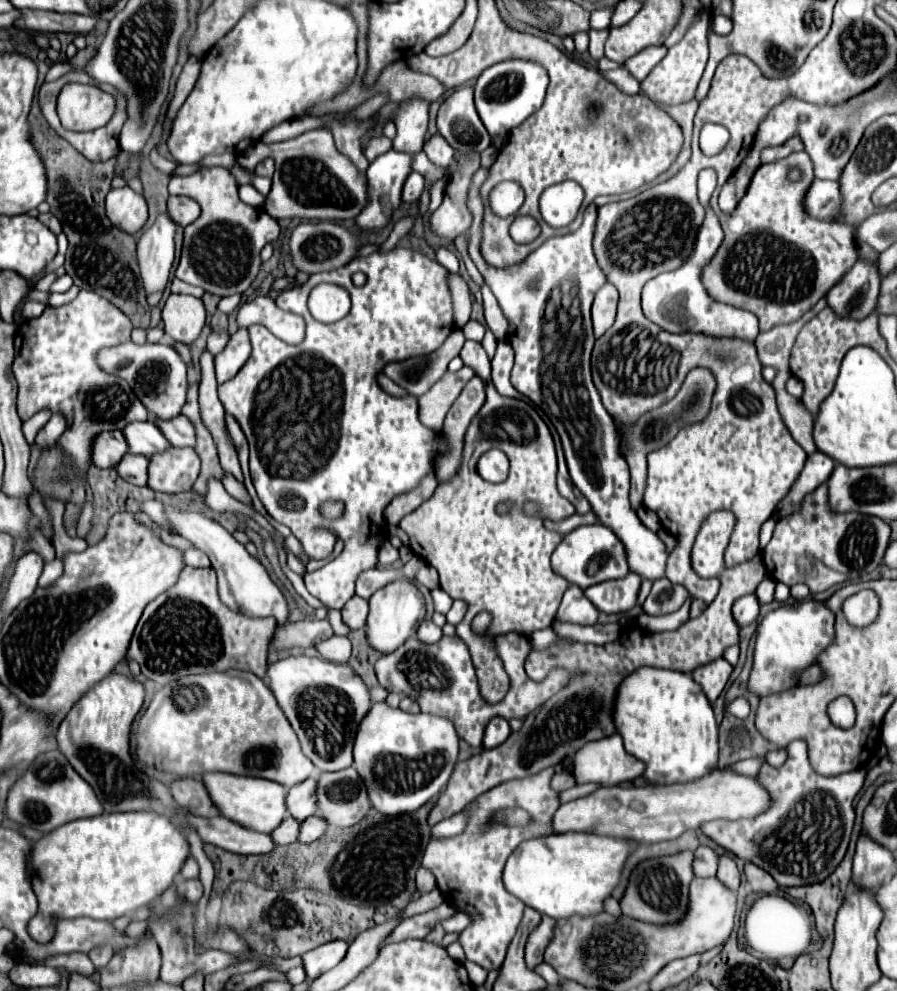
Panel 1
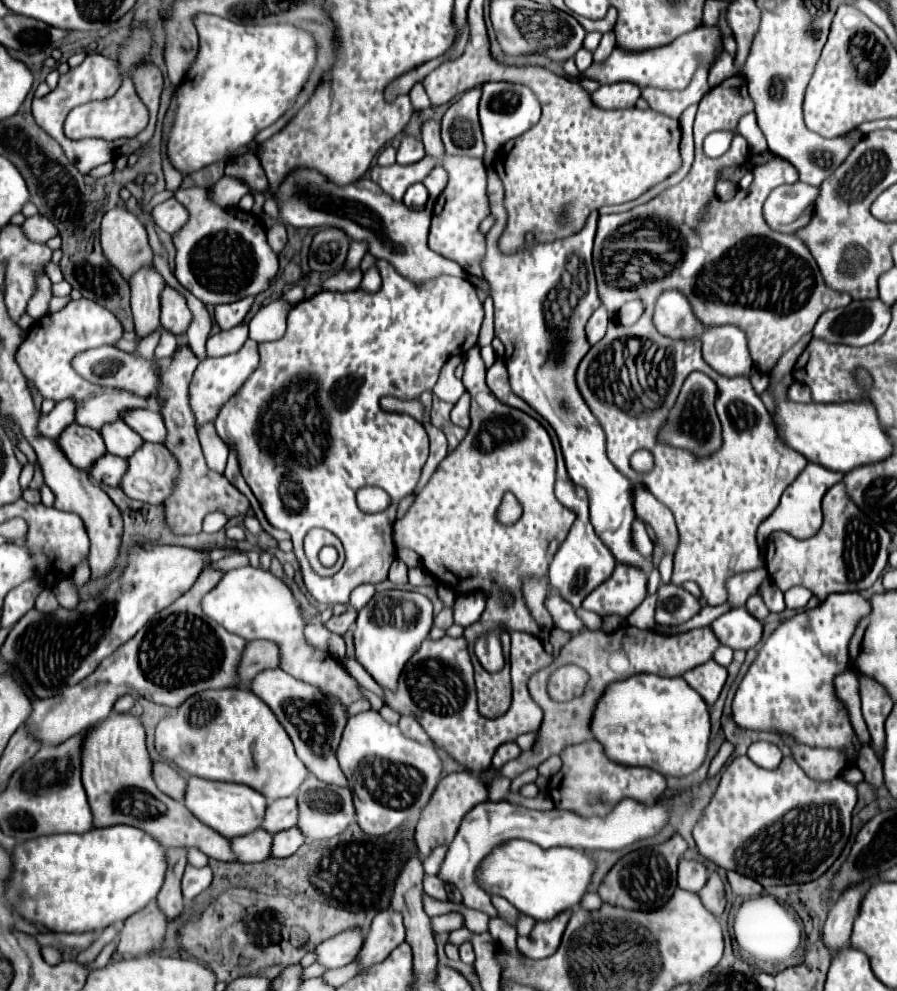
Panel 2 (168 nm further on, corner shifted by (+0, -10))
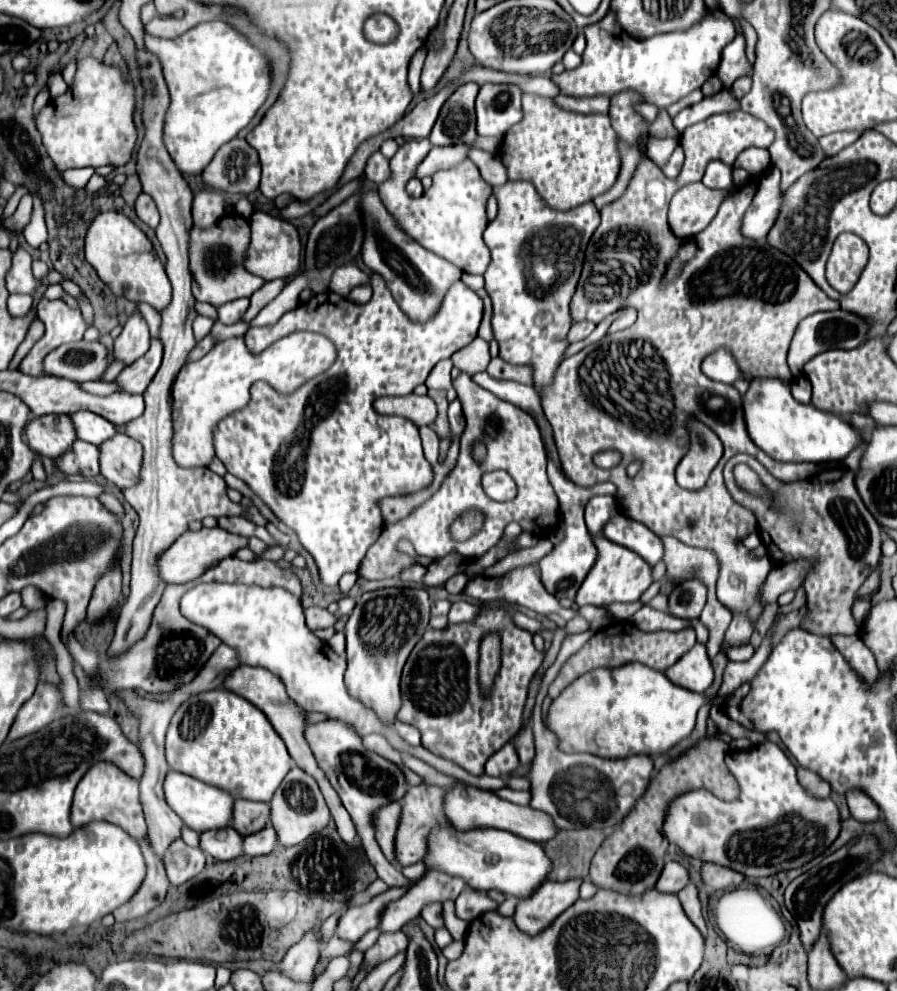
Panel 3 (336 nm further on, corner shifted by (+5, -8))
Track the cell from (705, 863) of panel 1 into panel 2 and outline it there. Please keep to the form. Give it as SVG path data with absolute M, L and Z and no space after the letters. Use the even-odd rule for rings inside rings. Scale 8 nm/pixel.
M681 860L677 886L687 892L699 892L707 882L707 868L697 860Z

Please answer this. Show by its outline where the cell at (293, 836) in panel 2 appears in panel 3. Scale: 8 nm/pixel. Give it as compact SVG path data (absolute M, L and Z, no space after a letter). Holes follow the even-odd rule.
M272 826L252 834L252 836L244 836L244 850L250 856L260 856L260 854L268 854L278 846L278 836L274 832Z

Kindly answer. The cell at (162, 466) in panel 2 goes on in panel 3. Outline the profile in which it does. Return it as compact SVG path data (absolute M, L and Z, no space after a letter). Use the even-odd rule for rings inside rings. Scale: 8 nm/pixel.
M116 434L100 446L100 474L120 490L128 490L140 480L142 454L142 444L126 434Z

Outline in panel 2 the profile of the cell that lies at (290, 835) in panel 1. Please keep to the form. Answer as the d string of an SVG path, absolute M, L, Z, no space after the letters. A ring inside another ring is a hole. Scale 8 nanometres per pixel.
M253 830L253 834L245 834L229 842L233 846L233 854L237 854L237 862L261 862L271 856L273 834L267 834L265 830Z

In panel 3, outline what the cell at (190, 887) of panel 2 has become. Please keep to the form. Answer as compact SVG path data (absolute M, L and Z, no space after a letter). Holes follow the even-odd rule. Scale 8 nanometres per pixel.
M176 840L164 856L164 866L170 884L180 886L204 870L204 854L200 848L190 848L182 840Z

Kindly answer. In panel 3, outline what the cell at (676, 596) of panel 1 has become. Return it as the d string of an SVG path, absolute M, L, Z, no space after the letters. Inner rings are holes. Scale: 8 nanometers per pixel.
M692 580L678 584L672 594L668 596L668 612L676 618L698 618L702 606L706 602L704 584L696 584Z

